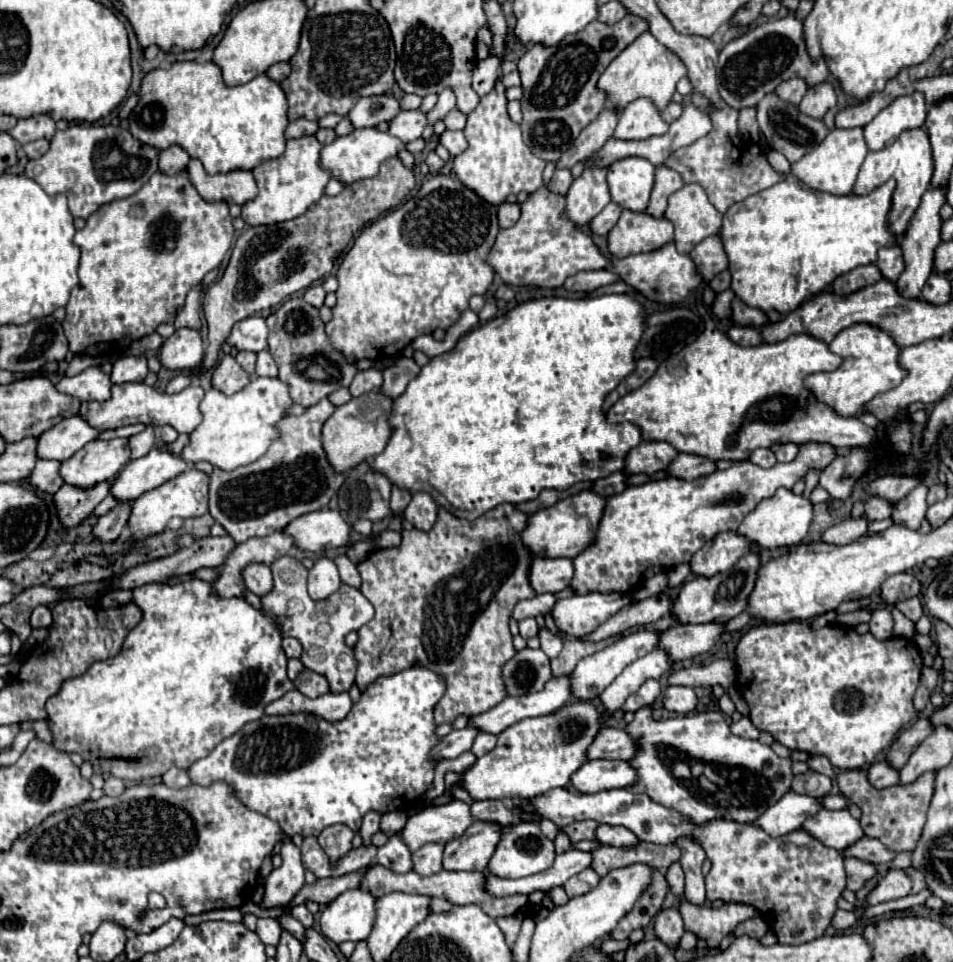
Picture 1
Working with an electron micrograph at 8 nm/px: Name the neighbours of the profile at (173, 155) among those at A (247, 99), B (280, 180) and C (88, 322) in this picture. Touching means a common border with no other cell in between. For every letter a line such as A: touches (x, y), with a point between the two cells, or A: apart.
A: touches (180, 146)
B: apart
C: touches (170, 174)

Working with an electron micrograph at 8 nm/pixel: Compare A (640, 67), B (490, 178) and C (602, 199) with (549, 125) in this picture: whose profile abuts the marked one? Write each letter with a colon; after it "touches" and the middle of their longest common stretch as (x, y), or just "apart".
A: touches (612, 60)
B: touches (528, 146)
C: apart

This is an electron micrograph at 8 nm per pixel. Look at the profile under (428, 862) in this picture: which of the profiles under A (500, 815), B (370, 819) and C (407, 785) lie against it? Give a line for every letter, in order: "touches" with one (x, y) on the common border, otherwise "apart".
A: apart
B: apart
C: apart

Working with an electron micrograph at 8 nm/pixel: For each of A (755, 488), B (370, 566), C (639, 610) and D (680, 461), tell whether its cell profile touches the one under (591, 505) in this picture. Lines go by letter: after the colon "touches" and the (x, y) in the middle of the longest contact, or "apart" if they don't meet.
A: touches (594, 533)
B: touches (522, 537)
C: apart
D: apart

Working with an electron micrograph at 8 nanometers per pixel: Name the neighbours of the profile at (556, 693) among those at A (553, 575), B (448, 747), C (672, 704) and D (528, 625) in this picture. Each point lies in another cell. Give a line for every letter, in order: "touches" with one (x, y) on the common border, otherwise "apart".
A: apart
B: touches (474, 725)
C: apart
D: apart

